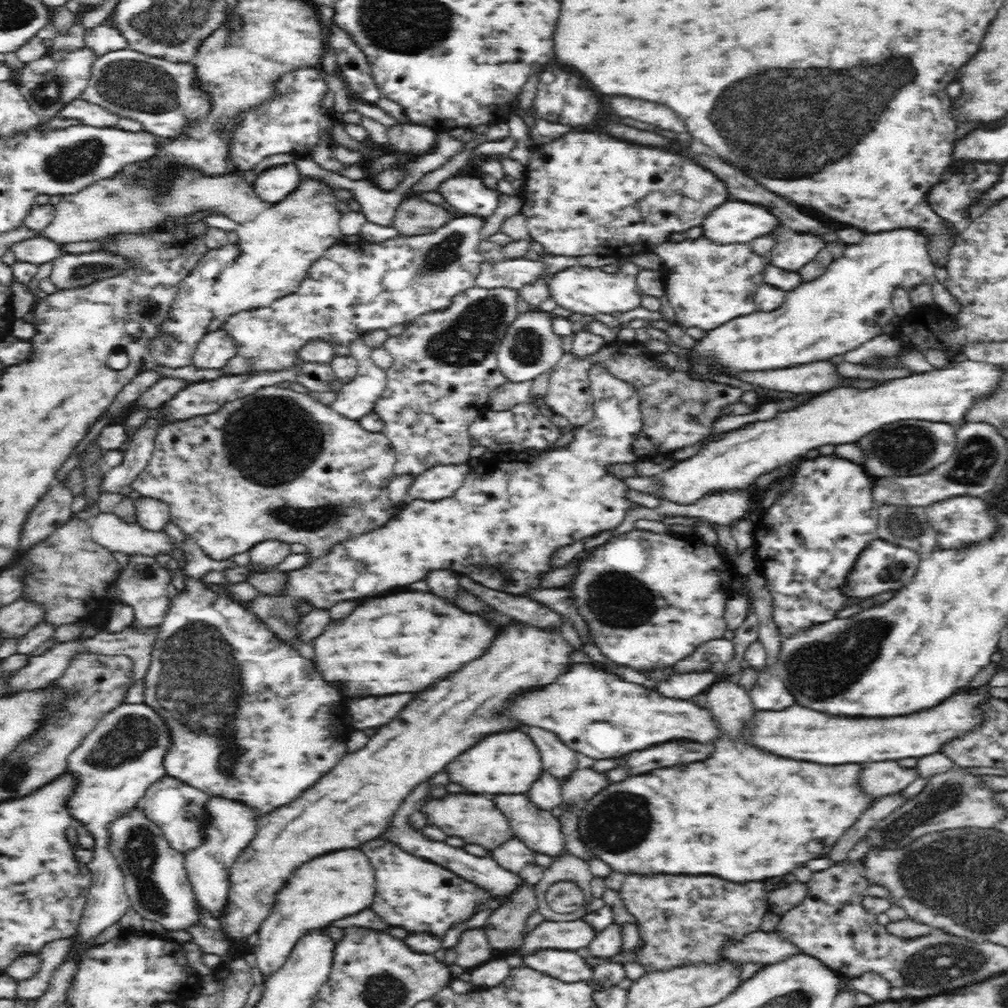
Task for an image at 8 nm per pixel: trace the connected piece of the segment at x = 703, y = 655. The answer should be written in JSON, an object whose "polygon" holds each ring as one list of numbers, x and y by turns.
{"polygon":[[714,639,700,644,694,653,678,662,674,662,672,670,674,674,684,674,684,672,700,672,700,670,710,670,710,672,724,672,724,666,734,658,735,647,730,639]]}

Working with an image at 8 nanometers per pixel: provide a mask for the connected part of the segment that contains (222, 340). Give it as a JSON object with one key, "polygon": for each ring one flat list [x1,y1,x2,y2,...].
{"polygon":[[224,329,208,331,196,345,192,366,196,369,220,369,236,353,234,339]]}

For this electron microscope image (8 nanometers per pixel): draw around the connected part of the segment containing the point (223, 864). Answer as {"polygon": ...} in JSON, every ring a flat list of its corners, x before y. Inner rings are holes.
{"polygon":[[216,797,207,802,207,814,205,841,201,847,184,855,185,869,201,908,219,920,229,901,229,870,248,842,256,836,256,816,244,803]]}

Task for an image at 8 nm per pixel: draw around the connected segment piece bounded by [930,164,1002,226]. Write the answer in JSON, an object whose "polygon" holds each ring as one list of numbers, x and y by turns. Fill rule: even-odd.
{"polygon":[[970,164,962,172,948,172,948,180,934,186,930,192,930,206,950,224,966,218,964,210,986,188,998,182,1002,164]]}

